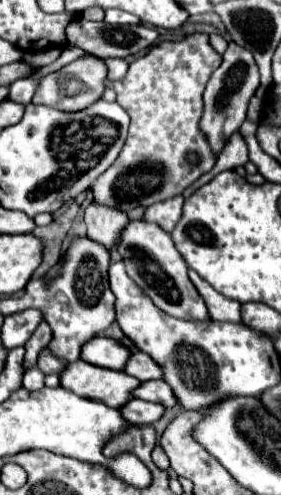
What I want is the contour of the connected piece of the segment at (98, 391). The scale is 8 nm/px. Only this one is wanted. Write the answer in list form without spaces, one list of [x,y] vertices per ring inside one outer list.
[[[85,361],[69,363],[59,375],[61,387],[85,399],[97,399],[109,407],[121,407],[131,399],[131,391],[141,383],[123,371],[97,367]]]

